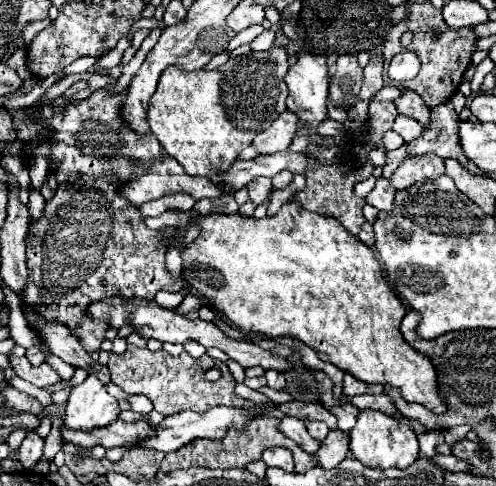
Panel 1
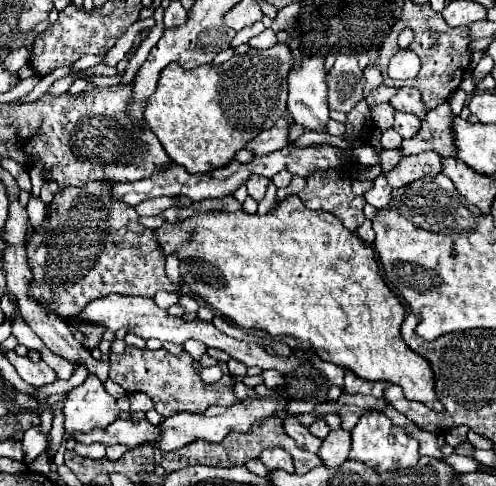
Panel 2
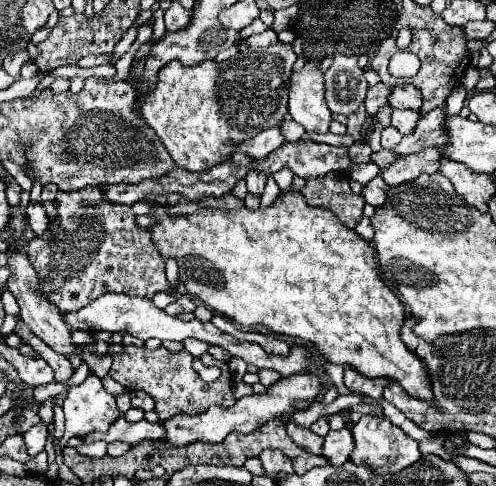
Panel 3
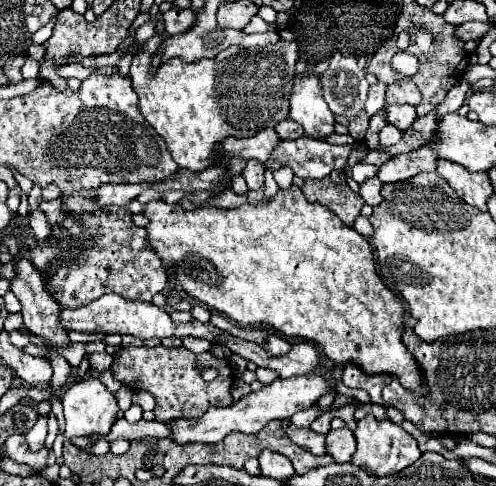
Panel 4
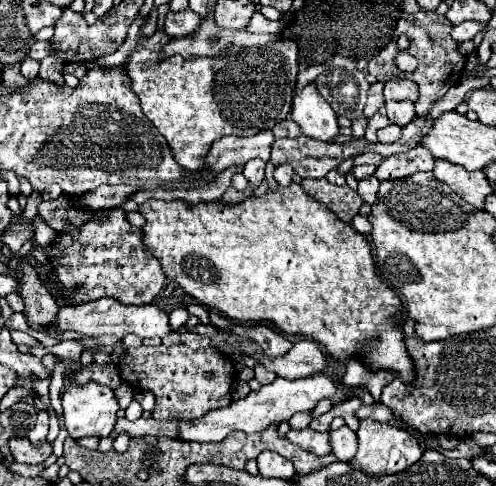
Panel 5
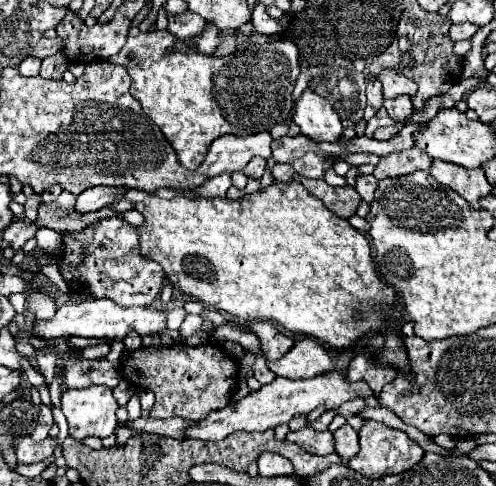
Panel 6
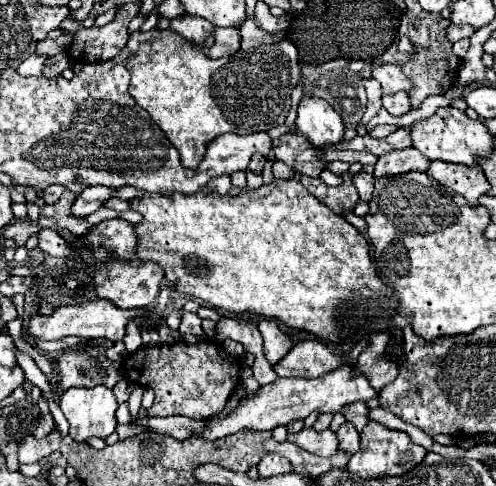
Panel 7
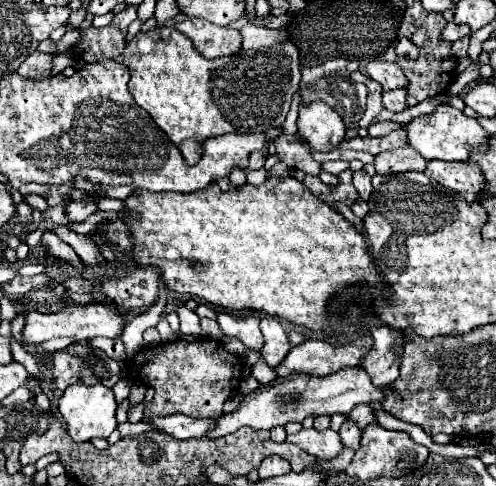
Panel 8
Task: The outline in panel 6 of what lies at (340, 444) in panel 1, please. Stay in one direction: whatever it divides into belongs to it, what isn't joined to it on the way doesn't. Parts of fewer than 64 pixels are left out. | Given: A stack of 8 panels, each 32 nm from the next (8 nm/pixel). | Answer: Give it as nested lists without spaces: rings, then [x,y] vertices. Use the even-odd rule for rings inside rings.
[[[344,424],[336,432],[332,432],[332,436],[334,436],[334,450],[340,458],[350,460],[352,456],[356,456],[356,452],[358,452],[358,432],[352,430],[352,426]]]

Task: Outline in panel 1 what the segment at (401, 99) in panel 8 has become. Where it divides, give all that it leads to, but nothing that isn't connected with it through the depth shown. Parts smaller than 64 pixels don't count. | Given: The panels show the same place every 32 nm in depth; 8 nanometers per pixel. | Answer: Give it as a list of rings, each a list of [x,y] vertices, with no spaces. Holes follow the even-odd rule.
[[[398,116],[396,118],[396,122],[394,122],[394,132],[398,132],[406,142],[412,142],[412,140],[416,140],[416,138],[420,138],[422,136],[422,132],[424,132],[424,128],[420,128],[420,124],[416,124],[416,120],[412,120],[410,116]]]

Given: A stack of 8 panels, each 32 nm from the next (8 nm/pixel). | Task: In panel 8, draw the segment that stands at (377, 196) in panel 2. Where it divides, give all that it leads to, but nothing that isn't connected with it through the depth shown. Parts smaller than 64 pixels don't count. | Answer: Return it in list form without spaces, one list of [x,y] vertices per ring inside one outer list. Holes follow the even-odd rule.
[[[358,170],[354,172],[354,186],[360,194],[362,200],[368,200],[370,194],[372,194],[372,182],[370,182],[370,176],[364,172],[364,170]]]

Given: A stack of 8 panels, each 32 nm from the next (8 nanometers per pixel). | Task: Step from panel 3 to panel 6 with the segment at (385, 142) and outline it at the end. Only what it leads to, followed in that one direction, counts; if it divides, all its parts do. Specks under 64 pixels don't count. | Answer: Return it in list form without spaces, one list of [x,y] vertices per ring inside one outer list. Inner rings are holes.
[[[400,124],[386,126],[386,128],[378,128],[378,130],[376,130],[376,134],[374,134],[374,138],[376,138],[376,140],[392,140],[400,130],[402,130],[402,126],[400,126]]]

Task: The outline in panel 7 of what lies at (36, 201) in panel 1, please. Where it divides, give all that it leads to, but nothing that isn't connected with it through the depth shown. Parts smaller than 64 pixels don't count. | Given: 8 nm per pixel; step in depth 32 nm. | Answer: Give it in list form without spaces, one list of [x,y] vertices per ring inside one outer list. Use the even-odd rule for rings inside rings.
[[[40,230],[38,232],[38,248],[50,256],[58,258],[68,258],[72,256],[72,250],[68,248],[66,240],[56,232],[56,230]]]

